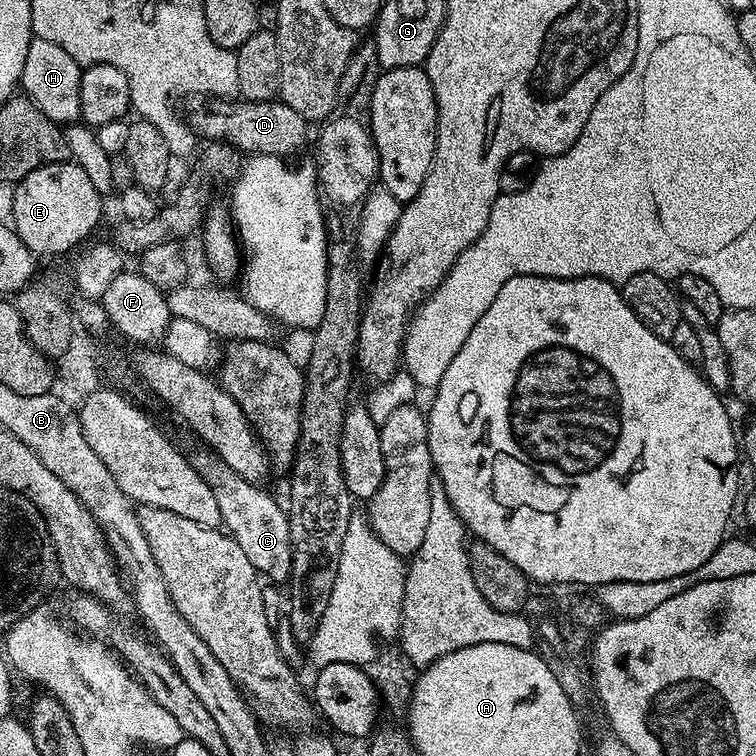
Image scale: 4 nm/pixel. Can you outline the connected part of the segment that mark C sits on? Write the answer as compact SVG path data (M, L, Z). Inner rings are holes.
M203 450L193 457L193 467L214 494L214 502L218 502L218 514L221 525L229 536L242 546L246 558L250 558L250 566L254 566L261 577L269 576L272 580L287 581L291 577L291 534L288 525L288 513L285 505L275 500L270 493L259 485L243 480L226 462L211 450Z

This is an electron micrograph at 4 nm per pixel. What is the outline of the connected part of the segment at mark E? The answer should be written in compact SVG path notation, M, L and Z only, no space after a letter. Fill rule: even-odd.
M47 164L26 174L26 178L15 185L15 189L10 224L24 245L37 257L56 256L60 248L64 252L70 251L76 240L84 239L100 224L102 194L94 190L94 182L90 182L80 164Z

